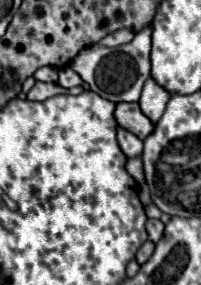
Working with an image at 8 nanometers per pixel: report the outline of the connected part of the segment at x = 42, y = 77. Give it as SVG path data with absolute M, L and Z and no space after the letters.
M44 66L44 68L40 68L34 74L34 78L40 80L40 82L56 82L58 80L58 70L56 68L50 68L50 66Z

